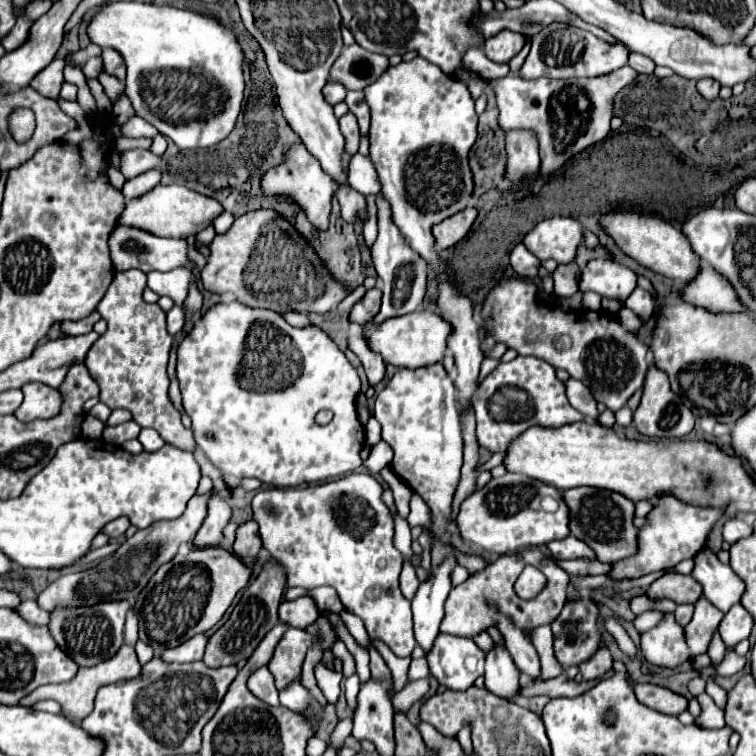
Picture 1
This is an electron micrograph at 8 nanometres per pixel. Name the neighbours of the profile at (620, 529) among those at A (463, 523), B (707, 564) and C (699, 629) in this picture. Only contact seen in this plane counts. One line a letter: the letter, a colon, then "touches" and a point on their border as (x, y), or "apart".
A: touches (568, 511)
B: apart
C: apart

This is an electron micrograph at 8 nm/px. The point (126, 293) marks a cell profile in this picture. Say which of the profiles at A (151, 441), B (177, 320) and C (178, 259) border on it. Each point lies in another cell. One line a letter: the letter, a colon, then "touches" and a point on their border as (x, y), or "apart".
A: touches (157, 432)
B: touches (166, 326)
C: touches (130, 269)

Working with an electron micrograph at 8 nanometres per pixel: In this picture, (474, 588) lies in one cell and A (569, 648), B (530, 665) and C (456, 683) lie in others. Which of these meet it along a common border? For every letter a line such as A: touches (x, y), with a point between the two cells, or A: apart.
A: touches (558, 613)
B: touches (513, 625)
C: touches (457, 635)

